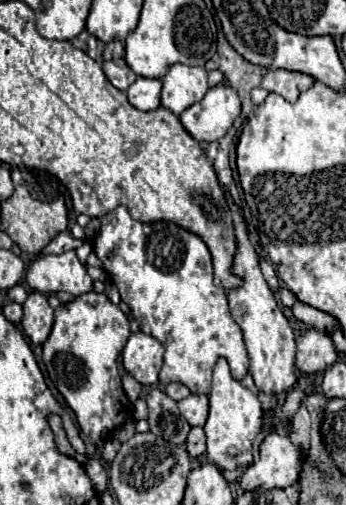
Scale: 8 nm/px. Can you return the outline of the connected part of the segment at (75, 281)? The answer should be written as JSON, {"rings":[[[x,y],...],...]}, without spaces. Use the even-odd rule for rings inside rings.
{"rings":[[[76,252],[50,254],[34,260],[28,270],[26,282],[32,290],[38,292],[68,292],[72,296],[80,296],[92,290],[92,278],[86,268],[78,260]]]}

